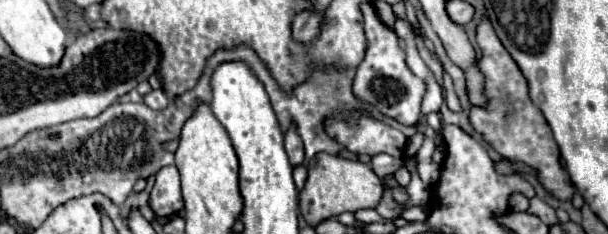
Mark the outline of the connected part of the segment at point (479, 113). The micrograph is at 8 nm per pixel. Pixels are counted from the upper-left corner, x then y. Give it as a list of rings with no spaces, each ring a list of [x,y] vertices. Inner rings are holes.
[[[485,18],[477,28],[477,44],[481,48],[479,68],[485,74],[485,94],[489,104],[485,108],[473,106],[469,112],[469,120],[477,132],[499,152],[499,156],[507,160],[523,162],[535,170],[539,170],[541,184],[559,200],[571,200],[575,188],[571,184],[569,174],[559,164],[559,148],[553,140],[551,128],[543,116],[543,112],[531,102],[527,92],[527,82],[513,62],[509,52],[503,48],[501,40],[497,38],[491,22]]]

